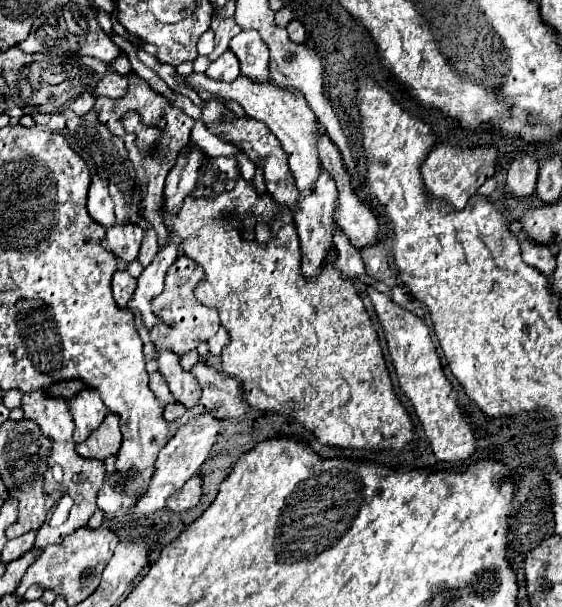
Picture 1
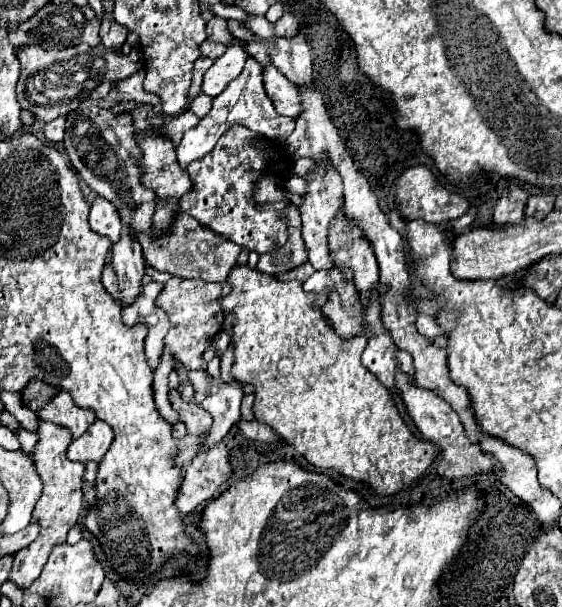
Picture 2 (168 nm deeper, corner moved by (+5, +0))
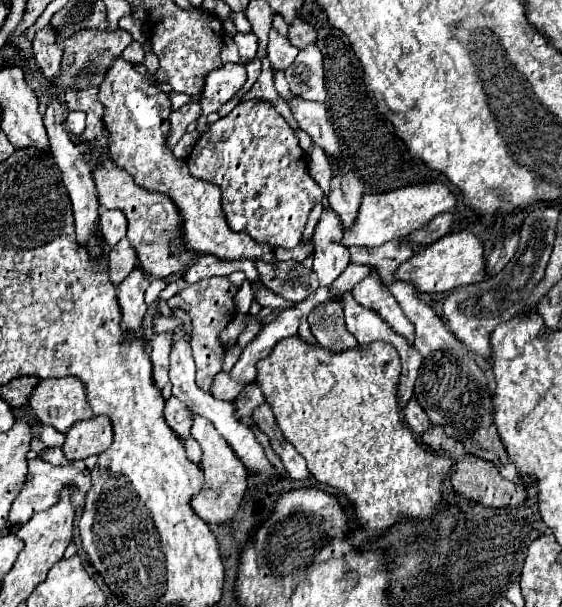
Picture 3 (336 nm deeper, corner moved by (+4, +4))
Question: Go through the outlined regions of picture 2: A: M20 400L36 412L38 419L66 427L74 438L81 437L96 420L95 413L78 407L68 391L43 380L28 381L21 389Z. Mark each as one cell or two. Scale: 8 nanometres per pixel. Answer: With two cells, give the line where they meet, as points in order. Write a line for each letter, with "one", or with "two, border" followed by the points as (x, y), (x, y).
A: two, border (59, 389), (46, 403), (35, 411)

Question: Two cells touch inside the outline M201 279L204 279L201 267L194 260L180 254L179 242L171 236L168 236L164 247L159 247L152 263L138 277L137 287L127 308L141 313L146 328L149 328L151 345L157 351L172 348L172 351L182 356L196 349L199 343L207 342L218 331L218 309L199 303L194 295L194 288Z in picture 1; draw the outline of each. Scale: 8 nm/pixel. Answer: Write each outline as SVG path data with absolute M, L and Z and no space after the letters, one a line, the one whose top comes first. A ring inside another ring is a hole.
M168 236L167 243L164 247L159 247L152 263L144 268L137 279L137 287L128 301L127 308L141 313L146 328L152 328L153 324L158 322L152 311L152 298L164 290L166 273L179 256L177 238Z
M180 254L169 267L164 290L153 297L151 302L153 314L156 315L158 322L149 328L149 338L157 351L161 348L172 348L172 351L182 356L196 349L199 343L207 342L218 331L220 327L218 309L199 303L194 295L194 288L201 279L204 279L201 267L184 254Z

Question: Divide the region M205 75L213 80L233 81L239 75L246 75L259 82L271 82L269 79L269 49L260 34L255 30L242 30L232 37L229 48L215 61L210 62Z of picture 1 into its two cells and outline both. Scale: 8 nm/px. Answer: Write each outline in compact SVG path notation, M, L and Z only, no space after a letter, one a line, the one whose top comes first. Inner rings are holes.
M242 30L232 37L229 49L240 62L241 75L259 82L269 79L269 49L260 34L255 30Z
M228 48L218 59L210 62L205 72L210 79L230 82L241 74L240 62L234 52Z

